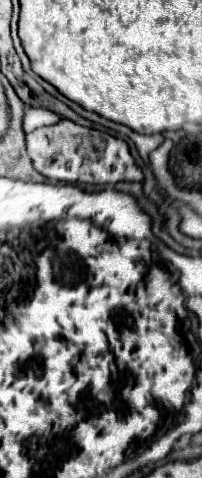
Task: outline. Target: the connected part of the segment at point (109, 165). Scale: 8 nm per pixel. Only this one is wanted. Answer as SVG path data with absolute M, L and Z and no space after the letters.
M30 107L24 115L24 131L28 133L28 153L32 155L32 161L36 163L36 169L42 175L60 183L86 183L86 185L114 185L118 181L144 179L142 169L134 163L134 157L130 155L128 143L124 139L112 137L98 129L76 125L74 121L68 119L62 121L60 119L62 117L58 113L42 107Z

